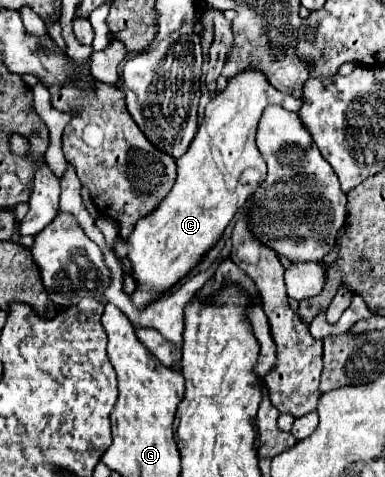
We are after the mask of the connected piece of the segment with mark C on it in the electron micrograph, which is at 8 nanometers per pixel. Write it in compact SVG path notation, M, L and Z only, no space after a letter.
M253 67L231 77L225 91L209 101L195 139L187 153L177 159L177 181L165 197L165 203L135 225L127 243L121 243L117 237L113 251L119 257L129 257L133 263L133 277L137 279L133 301L137 307L143 307L169 291L189 269L193 269L219 241L233 215L265 179L267 165L255 145L255 133L259 119L269 105L299 111L301 99L277 91L267 81L265 73Z

